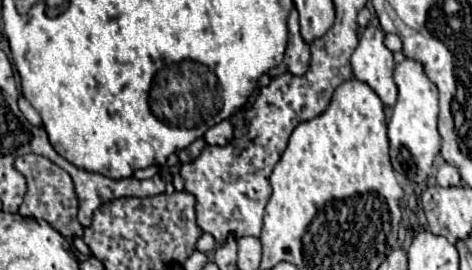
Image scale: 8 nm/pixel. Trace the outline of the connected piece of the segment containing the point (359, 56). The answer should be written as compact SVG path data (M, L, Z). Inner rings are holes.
M367 25L361 33L359 45L351 55L351 67L355 79L367 83L385 107L397 101L397 85L393 81L393 53L385 47L385 33L379 27Z

